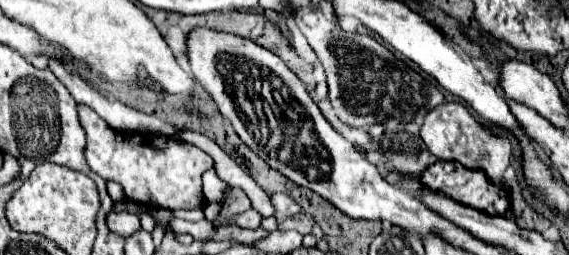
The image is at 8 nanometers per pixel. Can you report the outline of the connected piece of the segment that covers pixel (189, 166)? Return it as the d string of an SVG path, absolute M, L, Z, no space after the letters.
M79 104L79 120L85 130L85 160L93 172L105 180L115 180L123 186L129 200L165 210L205 206L201 190L201 174L213 168L213 160L201 148L165 136L117 132L105 124L89 106Z

